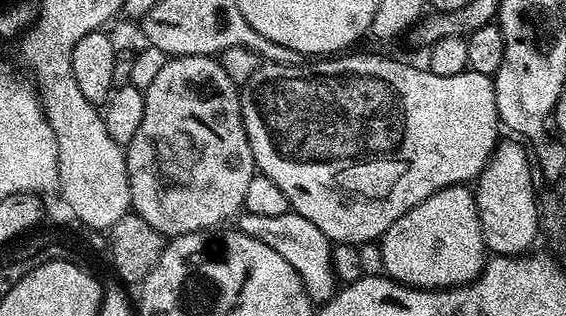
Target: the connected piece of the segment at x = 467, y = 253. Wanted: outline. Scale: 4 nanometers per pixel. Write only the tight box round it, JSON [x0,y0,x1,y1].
[380,185,488,291]

